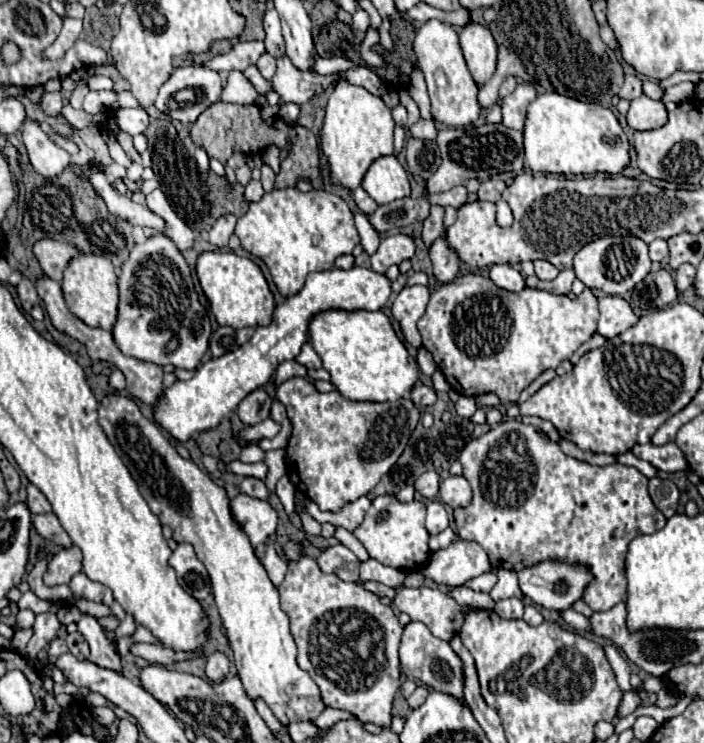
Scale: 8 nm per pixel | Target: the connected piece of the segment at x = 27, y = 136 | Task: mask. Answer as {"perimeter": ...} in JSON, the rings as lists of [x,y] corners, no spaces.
{"perimeter":[[[28,117],[24,121],[22,137],[36,173],[44,177],[54,177],[70,165],[70,155],[54,141],[50,141],[50,137],[40,129],[40,123],[36,119]]]}

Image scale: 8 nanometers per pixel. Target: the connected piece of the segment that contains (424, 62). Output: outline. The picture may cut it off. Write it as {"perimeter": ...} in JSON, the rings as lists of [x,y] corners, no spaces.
{"perimeter":[[[430,19],[424,27],[416,31],[414,53],[418,59],[418,67],[424,73],[428,83],[428,93],[432,101],[432,117],[446,127],[464,127],[474,123],[480,117],[480,107],[476,97],[478,87],[462,57],[456,31],[438,19]]]}

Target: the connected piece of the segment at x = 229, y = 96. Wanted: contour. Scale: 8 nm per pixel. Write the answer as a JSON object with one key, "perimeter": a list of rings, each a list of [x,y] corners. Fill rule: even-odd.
{"perimeter":[[[232,71],[228,75],[228,83],[222,91],[222,99],[224,101],[234,101],[240,105],[252,105],[256,101],[258,93],[254,89],[254,85],[244,77],[242,71]]]}

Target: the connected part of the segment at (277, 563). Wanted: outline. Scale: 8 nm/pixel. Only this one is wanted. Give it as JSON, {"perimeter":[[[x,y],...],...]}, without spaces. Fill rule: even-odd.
{"perimeter":[[[272,533],[272,535],[270,535],[270,539],[268,539],[268,543],[266,543],[266,552],[261,559],[261,562],[264,567],[266,567],[268,575],[270,575],[270,581],[278,587],[278,585],[284,581],[288,563],[281,559],[281,557],[277,554],[274,546],[275,543],[276,533]],[[272,555],[274,555],[274,557],[272,557]],[[274,573],[280,573],[280,577],[278,577],[278,575],[276,575],[276,577],[272,577]]]}

